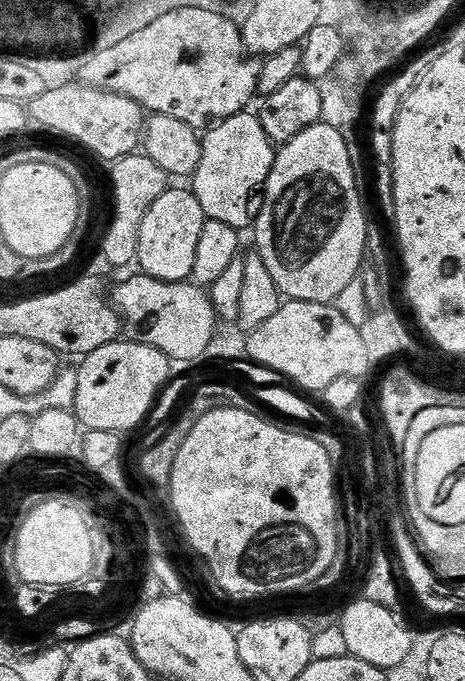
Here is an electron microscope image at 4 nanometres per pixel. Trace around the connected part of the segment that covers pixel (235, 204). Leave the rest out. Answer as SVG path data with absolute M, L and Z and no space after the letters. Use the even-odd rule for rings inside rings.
M255 111L239 112L209 127L202 136L202 162L198 162L198 170L190 177L190 190L202 202L205 217L226 222L226 226L237 230L251 229L254 216L248 211L252 208L252 195L259 193L268 181L276 153Z

